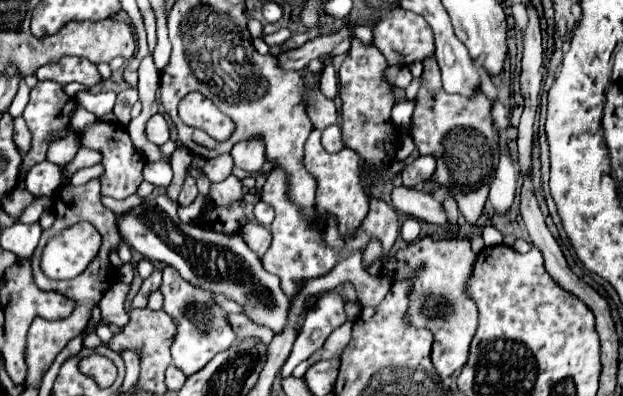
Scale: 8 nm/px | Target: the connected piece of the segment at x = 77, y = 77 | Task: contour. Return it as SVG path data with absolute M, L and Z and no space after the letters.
M63 56L57 62L45 64L37 70L39 80L55 80L61 84L69 82L81 82L85 86L95 86L101 80L101 74L97 72L95 64L91 64L87 58L79 56Z

